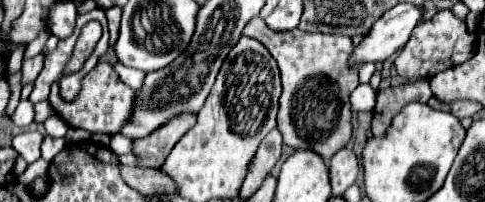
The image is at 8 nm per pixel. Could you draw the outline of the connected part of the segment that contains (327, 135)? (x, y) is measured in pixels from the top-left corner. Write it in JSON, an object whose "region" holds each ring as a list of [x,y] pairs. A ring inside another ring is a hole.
{"region":[[[261,17],[249,21],[243,35],[263,43],[279,65],[283,93],[279,99],[281,107],[277,127],[283,135],[283,143],[293,149],[315,151],[329,161],[349,143],[353,133],[349,95],[359,85],[357,67],[349,63],[353,55],[353,41],[349,37],[305,33],[301,29],[293,29],[291,33],[273,33]]]}

